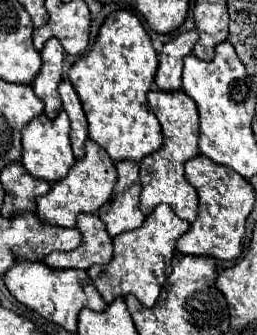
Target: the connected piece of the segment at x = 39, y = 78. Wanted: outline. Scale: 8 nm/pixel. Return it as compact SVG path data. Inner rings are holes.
M48 39L40 55L42 55L42 69L36 75L32 89L36 97L44 101L46 117L56 119L56 115L62 111L58 85L64 79L64 49L58 39Z

